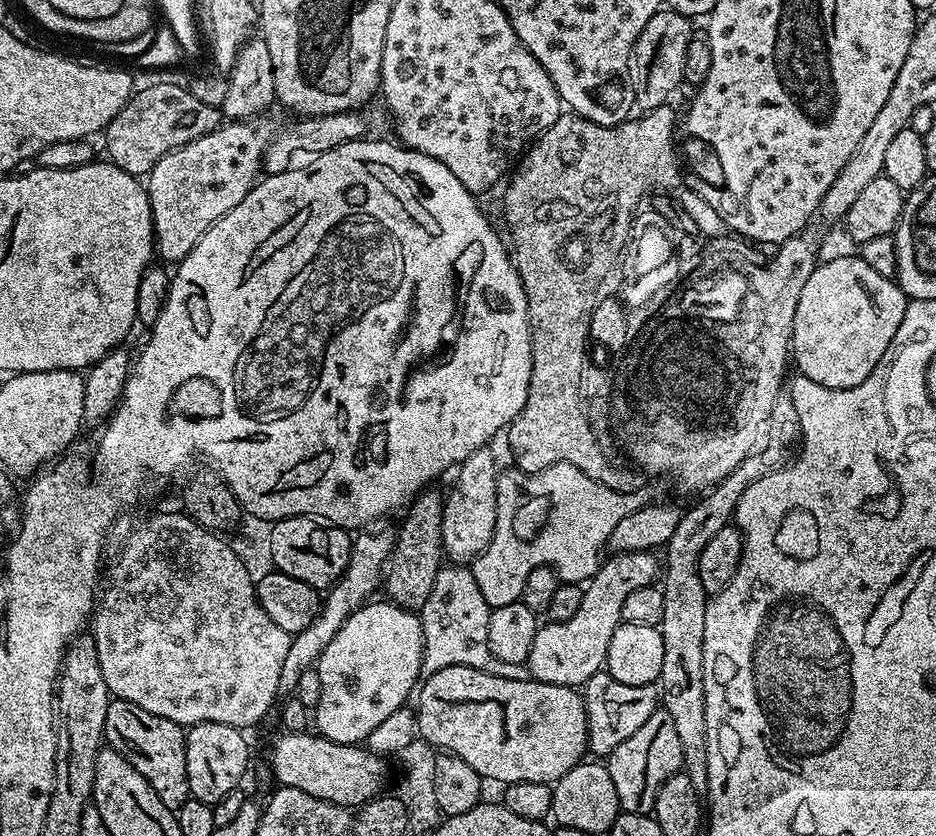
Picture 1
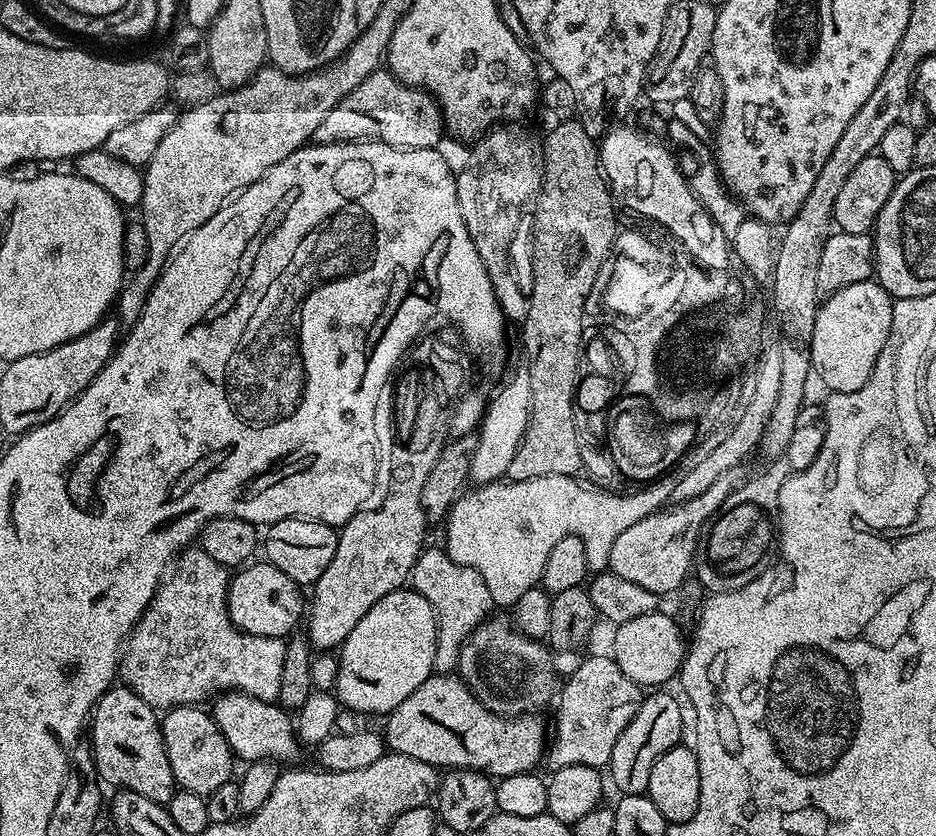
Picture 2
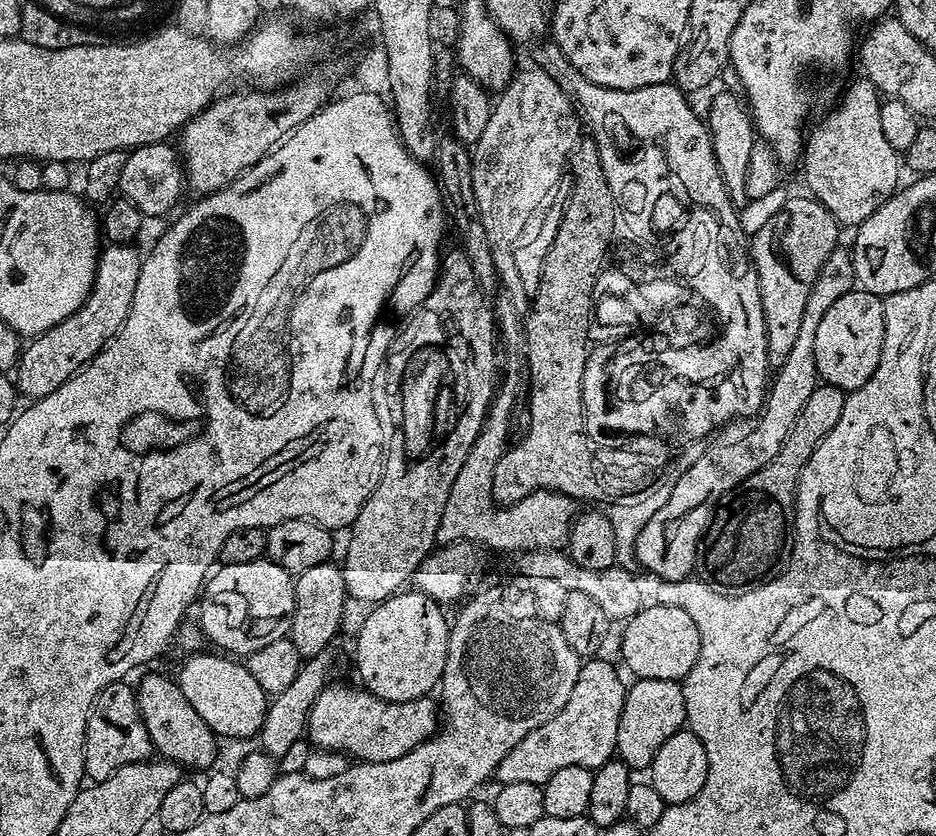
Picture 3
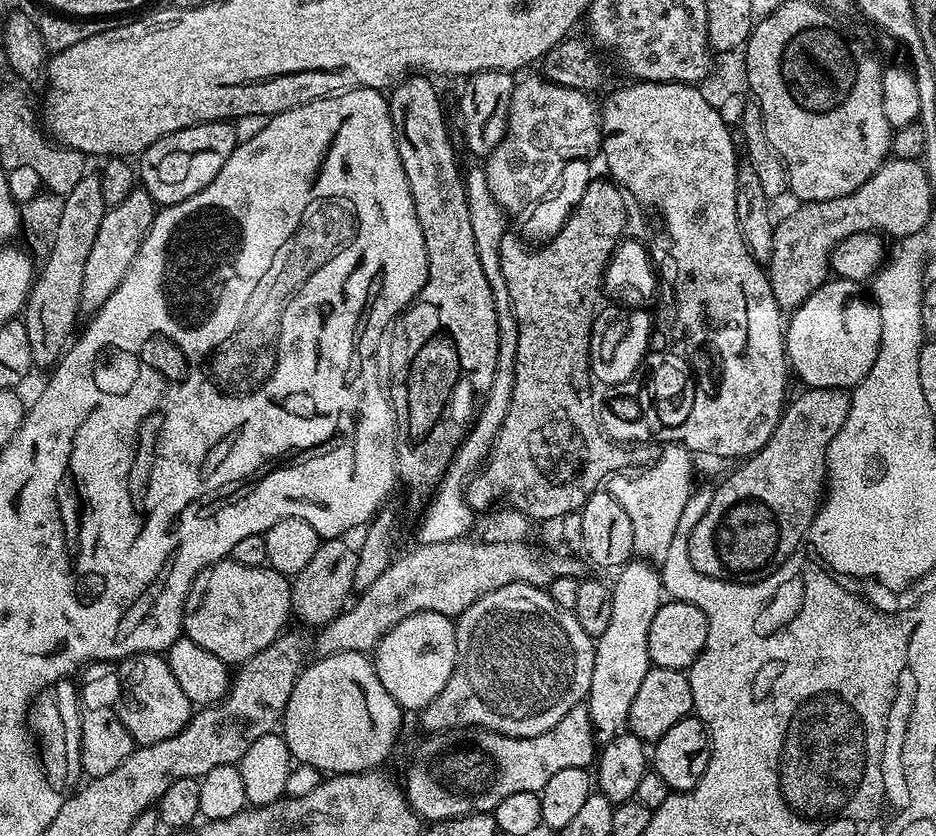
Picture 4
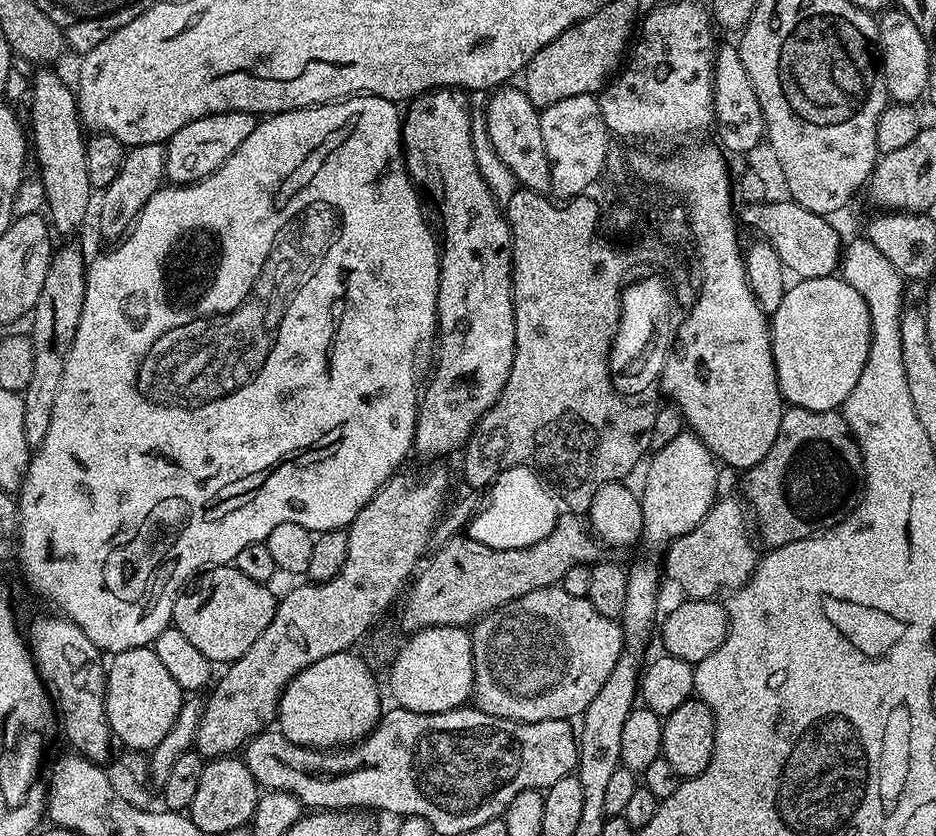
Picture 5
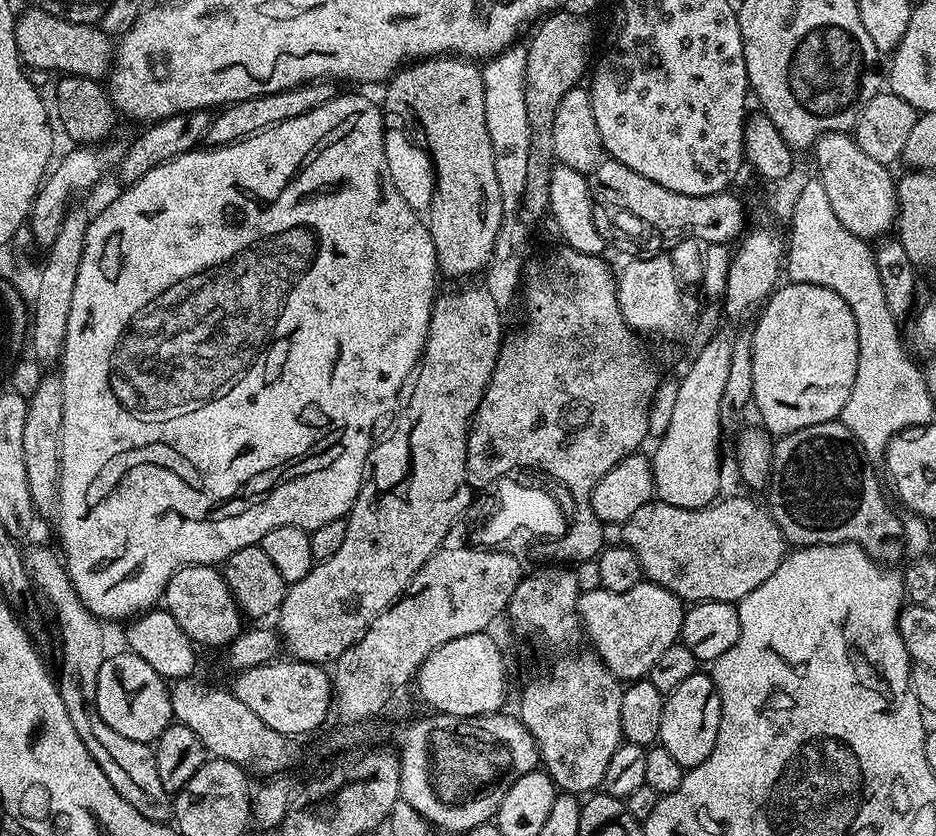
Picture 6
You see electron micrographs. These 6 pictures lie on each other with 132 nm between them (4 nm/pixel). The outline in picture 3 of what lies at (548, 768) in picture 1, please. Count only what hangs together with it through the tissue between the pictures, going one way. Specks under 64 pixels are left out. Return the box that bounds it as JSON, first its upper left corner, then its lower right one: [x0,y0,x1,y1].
[306,683,438,762]

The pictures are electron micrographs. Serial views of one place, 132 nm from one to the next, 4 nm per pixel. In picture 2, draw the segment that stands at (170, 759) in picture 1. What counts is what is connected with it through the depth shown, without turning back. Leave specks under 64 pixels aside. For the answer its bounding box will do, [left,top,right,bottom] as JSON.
[90,686,178,806]

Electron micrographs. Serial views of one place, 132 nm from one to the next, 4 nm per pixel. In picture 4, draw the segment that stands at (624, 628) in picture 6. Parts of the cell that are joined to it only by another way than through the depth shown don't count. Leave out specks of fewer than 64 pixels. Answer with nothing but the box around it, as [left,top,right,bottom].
[419,583,596,738]

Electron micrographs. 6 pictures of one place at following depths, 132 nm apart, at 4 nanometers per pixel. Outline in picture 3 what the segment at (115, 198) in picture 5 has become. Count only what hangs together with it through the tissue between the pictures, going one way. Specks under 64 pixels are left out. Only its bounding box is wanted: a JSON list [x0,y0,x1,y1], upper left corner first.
[14,244,142,398]

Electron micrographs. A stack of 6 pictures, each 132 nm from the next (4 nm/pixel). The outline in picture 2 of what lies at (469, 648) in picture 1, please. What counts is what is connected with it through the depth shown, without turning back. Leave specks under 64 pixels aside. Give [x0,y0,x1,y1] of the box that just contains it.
[410,546,493,674]

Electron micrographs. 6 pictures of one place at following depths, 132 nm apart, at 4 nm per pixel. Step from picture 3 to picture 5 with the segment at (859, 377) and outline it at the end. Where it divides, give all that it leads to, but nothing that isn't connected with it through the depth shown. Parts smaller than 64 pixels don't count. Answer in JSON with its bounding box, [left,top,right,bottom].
[770,275,872,412]

